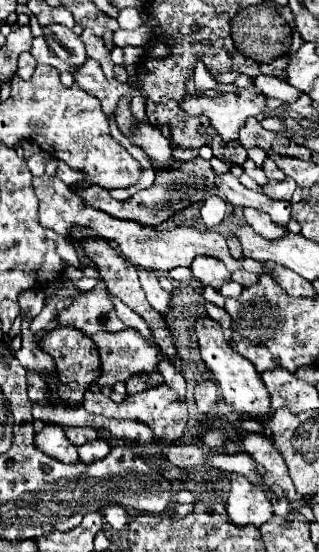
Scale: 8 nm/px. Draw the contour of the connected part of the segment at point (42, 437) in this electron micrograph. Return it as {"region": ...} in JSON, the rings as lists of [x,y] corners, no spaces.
{"region":[[[54,424],[44,426],[44,430],[38,432],[34,438],[34,446],[38,446],[38,450],[42,450],[44,454],[50,454],[52,458],[58,458],[60,462],[66,462],[66,464],[80,462],[78,450],[66,438],[62,426],[54,426]]]}

